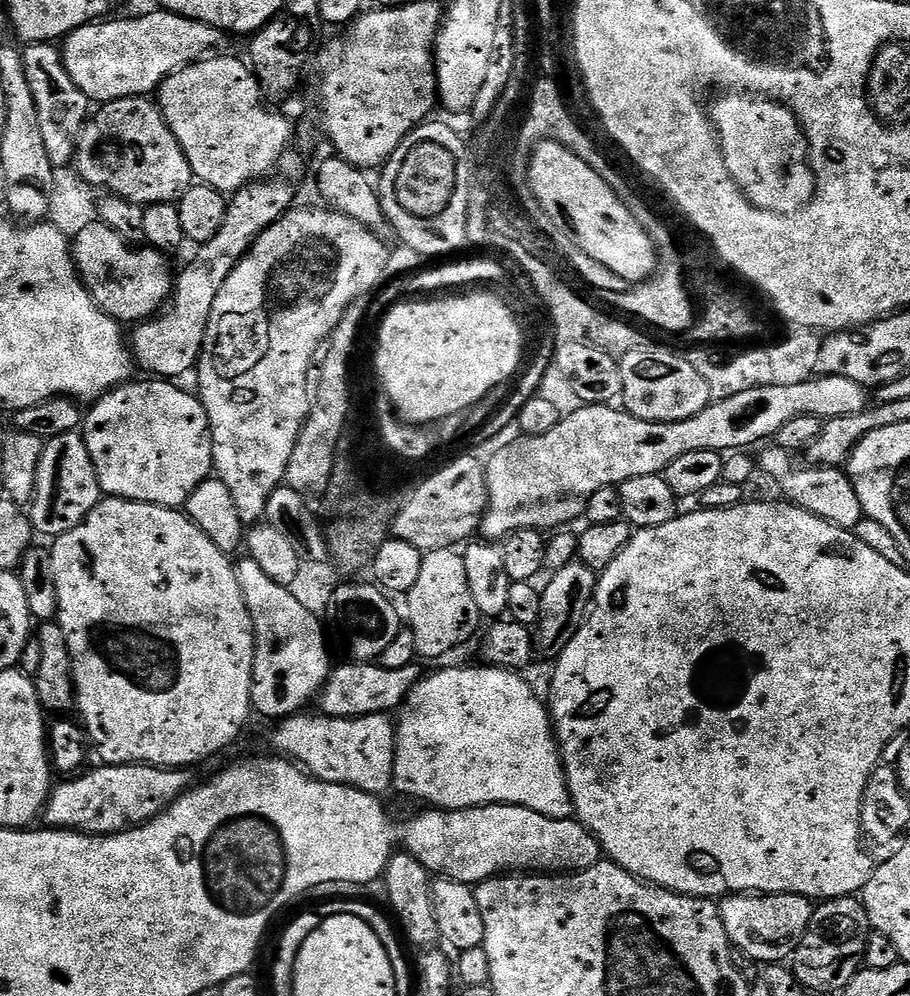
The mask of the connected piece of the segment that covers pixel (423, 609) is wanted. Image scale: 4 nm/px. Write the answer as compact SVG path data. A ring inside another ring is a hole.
M455 547L424 553L418 582L414 582L407 592L406 600L406 628L413 636L415 655L420 658L425 656L428 660L436 660L462 647L482 623L478 606L474 606L474 598L470 594L470 585L466 582L466 562Z

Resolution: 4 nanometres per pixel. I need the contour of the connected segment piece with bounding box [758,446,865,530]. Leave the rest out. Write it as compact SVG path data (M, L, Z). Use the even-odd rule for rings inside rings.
M775 446L768 447L765 447L763 449L765 452L758 456L759 471L765 472L784 491L783 499L787 503L796 504L802 510L806 510L839 528L855 530L858 522L865 519L864 507L858 498L858 490L854 490L852 478L847 471L836 466L799 468L792 461L795 459L789 452Z

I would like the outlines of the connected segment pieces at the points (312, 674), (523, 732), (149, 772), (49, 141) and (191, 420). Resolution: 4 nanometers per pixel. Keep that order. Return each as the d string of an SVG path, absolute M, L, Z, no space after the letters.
M241 558L235 561L236 577L252 615L256 631L256 653L252 671L252 706L264 716L295 716L308 703L313 703L328 680L328 644L324 641L321 617L306 610L290 588L284 588L274 578L266 578L258 562Z
M479 666L480 668L444 668L441 672L432 672L425 675L418 683L408 691L404 697L404 703L398 709L396 725L396 753L394 754L394 770L392 771L392 783L395 791L405 792L408 796L414 796L418 800L425 800L425 805L436 810L457 812L463 808L479 808L482 804L513 804L514 806L526 806L538 814L546 814L546 818L555 820L573 819L574 809L572 795L566 782L564 773L564 761L560 759L560 750L556 743L552 718L546 707L545 701L536 697L536 692L523 680L521 673L506 668L493 668L491 666Z
M104 764L99 766L93 772L89 770L81 771L79 774L73 775L65 784L57 783L53 787L52 791L48 794L48 803L45 804L42 813L42 820L49 828L62 828L65 830L71 830L74 832L86 832L93 836L111 836L114 832L124 832L127 828L134 828L141 824L144 824L147 820L158 815L159 812L163 812L181 792L185 791L189 787L190 781L188 781L188 772L179 768L155 768L153 764Z
M55 43L28 44L22 52L26 82L30 82L30 90L34 90L34 102L38 106L38 126L42 129L42 143L46 146L46 154L52 167L63 170L76 158L76 140L84 128L84 121L90 115L90 101L78 86L74 86L74 78L66 74L63 51Z
M168 378L143 379L121 384L95 401L83 417L82 435L105 497L180 510L190 494L214 472L208 415L199 395L192 393L191 396L186 389L179 388L179 383Z

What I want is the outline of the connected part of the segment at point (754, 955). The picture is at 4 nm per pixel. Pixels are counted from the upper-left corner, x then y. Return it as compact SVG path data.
M789 892L775 894L729 894L719 901L722 926L726 926L728 943L733 949L745 952L752 960L761 960L761 965L787 961L795 952L800 939L810 926L814 911L813 901L806 896L795 896Z

